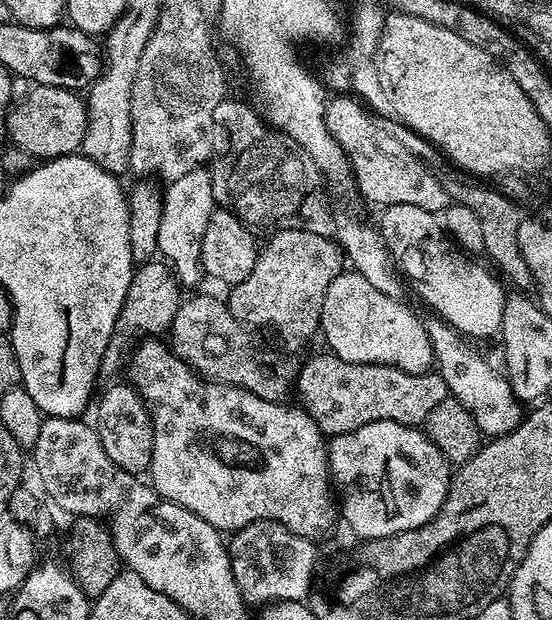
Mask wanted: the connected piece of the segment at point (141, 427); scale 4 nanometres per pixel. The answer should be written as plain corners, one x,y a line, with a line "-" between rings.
127,382
124,383
116,383
113,387
105,389
104,396
100,399
100,408
96,411
94,430
112,463
131,475
139,476
140,471
147,472
152,466
152,442
154,441
152,417
139,391

